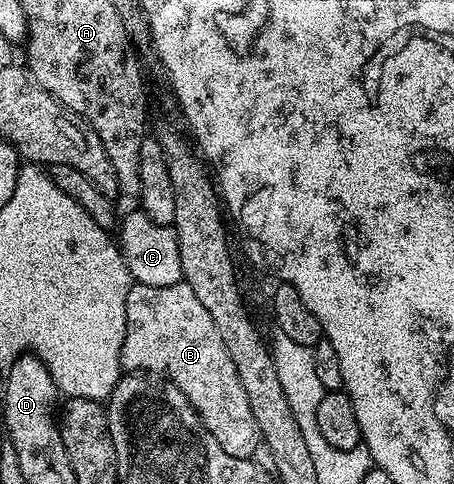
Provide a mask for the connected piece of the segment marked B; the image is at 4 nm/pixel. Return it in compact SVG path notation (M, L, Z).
M185 281L176 285L131 282L126 302L126 332L122 346L122 371L149 373L179 387L201 417L202 424L220 441L231 457L253 459L262 435L258 432L248 393L240 385L236 365L200 297Z

